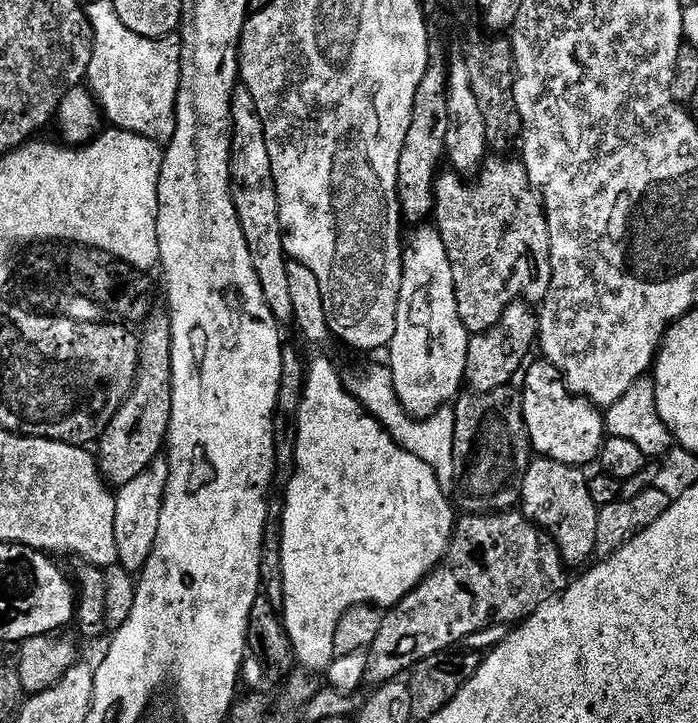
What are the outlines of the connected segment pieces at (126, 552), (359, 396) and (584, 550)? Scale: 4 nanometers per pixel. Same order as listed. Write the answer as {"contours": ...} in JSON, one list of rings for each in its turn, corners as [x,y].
{"contours":[[[[157,458],[142,470],[142,474],[115,493],[114,542],[118,542],[118,562],[127,572],[139,573],[150,558],[150,550],[154,550],[154,538],[158,538],[158,518],[162,518],[167,485],[167,459]]],[[[372,364],[368,369],[356,368],[353,372],[345,371],[342,376],[344,388],[363,406],[365,412],[369,412],[392,435],[394,443],[414,454],[414,458],[422,458],[422,462],[426,462],[426,466],[434,470],[444,492],[455,493],[454,418],[457,416],[455,407],[442,407],[433,416],[423,418],[411,416],[400,404],[396,388],[392,384],[391,367],[381,364]]],[[[543,458],[529,464],[520,495],[519,511],[532,524],[537,524],[556,543],[565,565],[587,565],[596,556],[598,514],[600,508],[592,497],[592,488],[584,477],[585,469]]]]}

